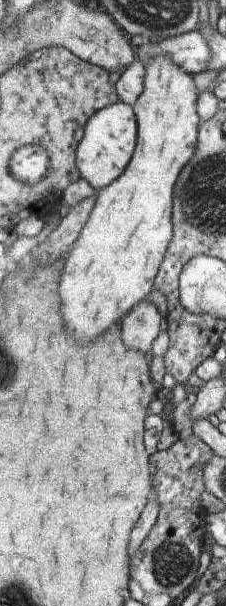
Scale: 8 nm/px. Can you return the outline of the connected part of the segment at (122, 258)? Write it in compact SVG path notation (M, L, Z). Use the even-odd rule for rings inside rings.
M163 54L163 56L153 56L149 60L149 64L144 64L147 68L147 74L145 76L145 90L141 94L139 100L134 105L134 110L138 120L138 142L136 145L136 152L133 156L132 163L125 170L125 173L116 182L113 182L109 187L99 190L97 203L95 208L89 216L89 221L85 224L83 231L77 241L74 243L72 250L64 260L63 275L61 276L61 290L59 296L61 296L61 304L63 304L63 312L65 312L65 320L69 324L69 330L77 336L77 338L97 338L99 334L103 334L109 326L119 324L121 326L122 320L137 306L141 304L147 298L149 292L156 288L156 278L160 272L161 266L164 264L165 256L168 255L169 246L172 244L174 238L174 191L177 182L180 180L181 172L183 168L189 164L189 160L195 156L197 152L197 132L201 125L199 112L197 112L197 102L201 98L200 91L197 90L197 84L193 80L193 76L188 74L179 68L175 62L173 62L170 54Z

